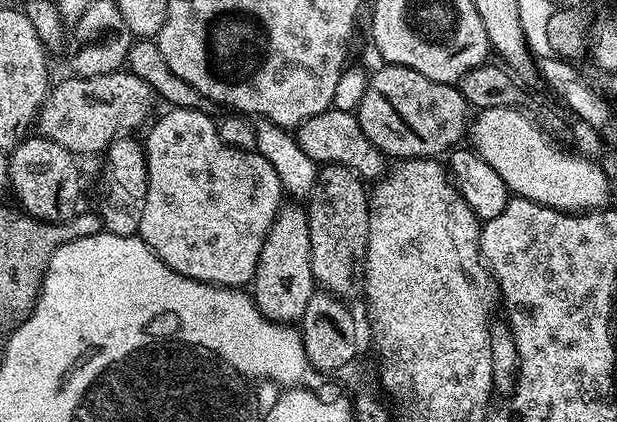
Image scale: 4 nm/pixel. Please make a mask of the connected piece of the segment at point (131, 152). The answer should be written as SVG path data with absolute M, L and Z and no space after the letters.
M132 135L118 136L103 153L103 171L99 185L100 217L104 231L116 236L136 236L141 230L143 206L149 189L145 149Z

